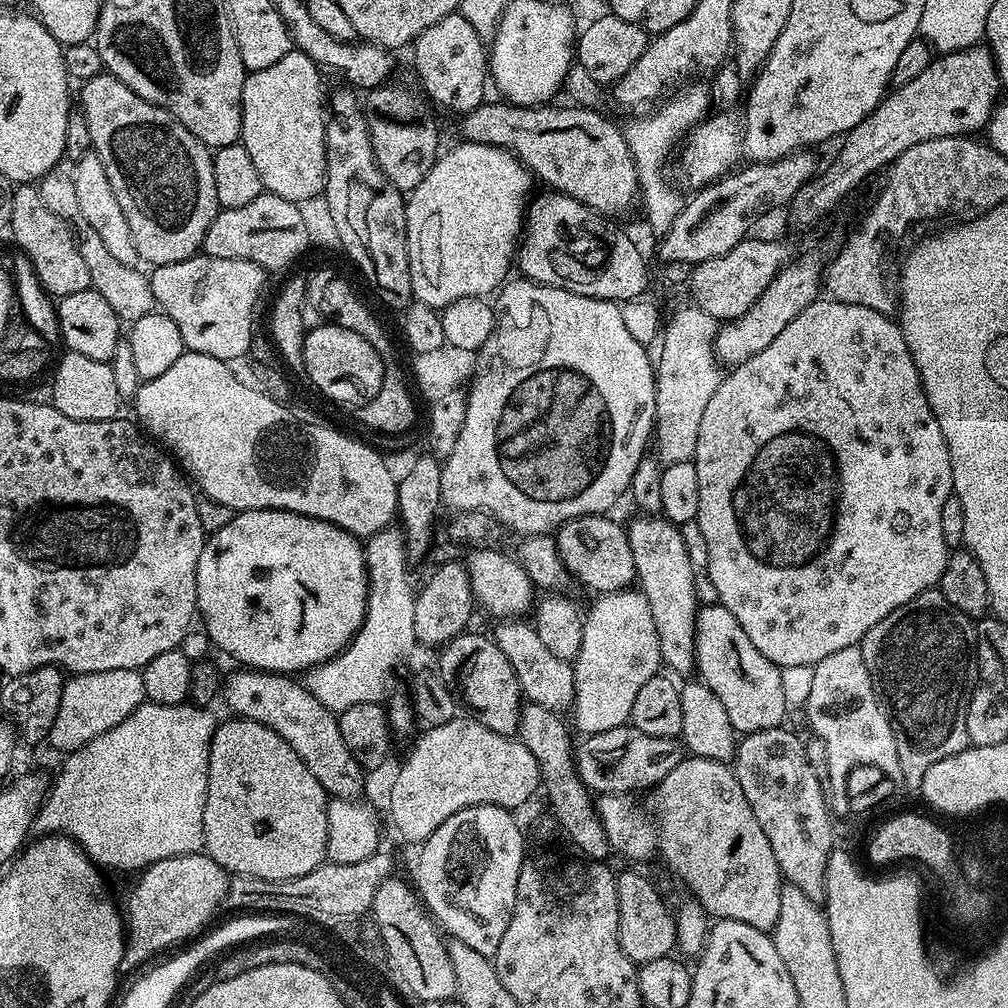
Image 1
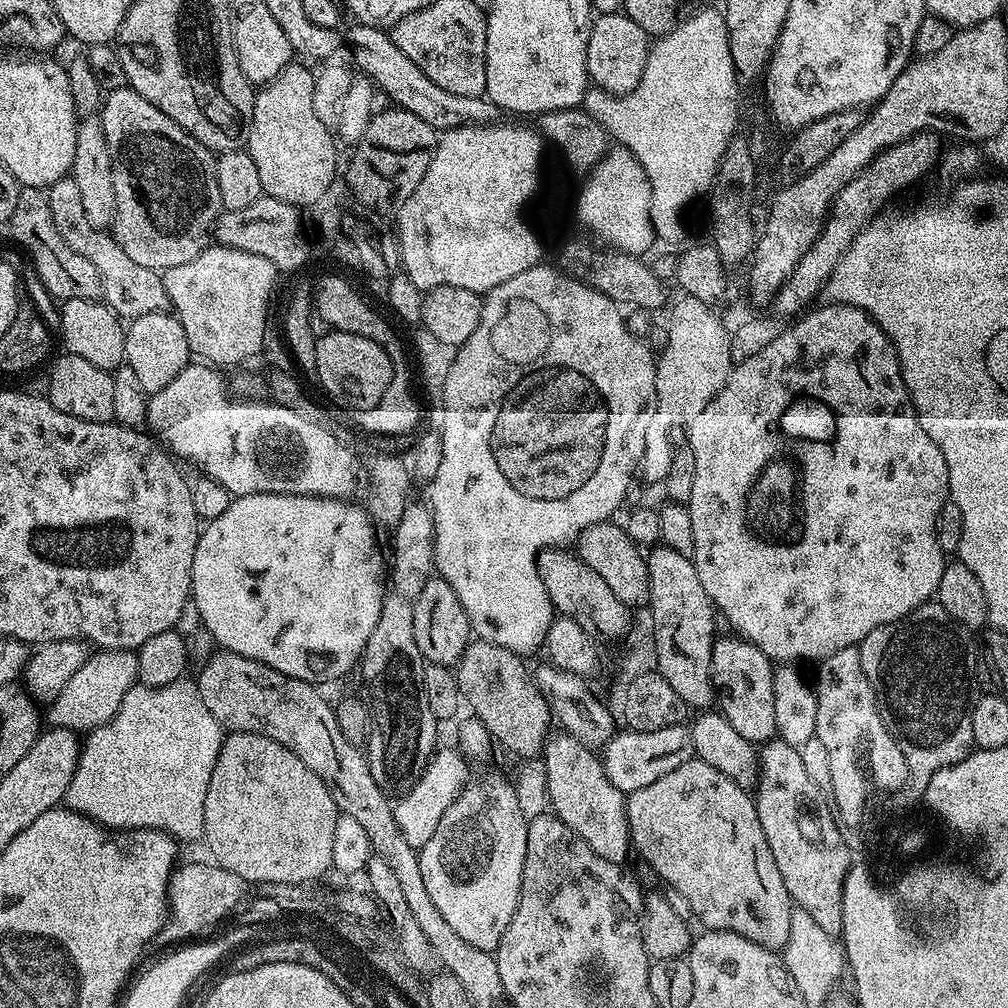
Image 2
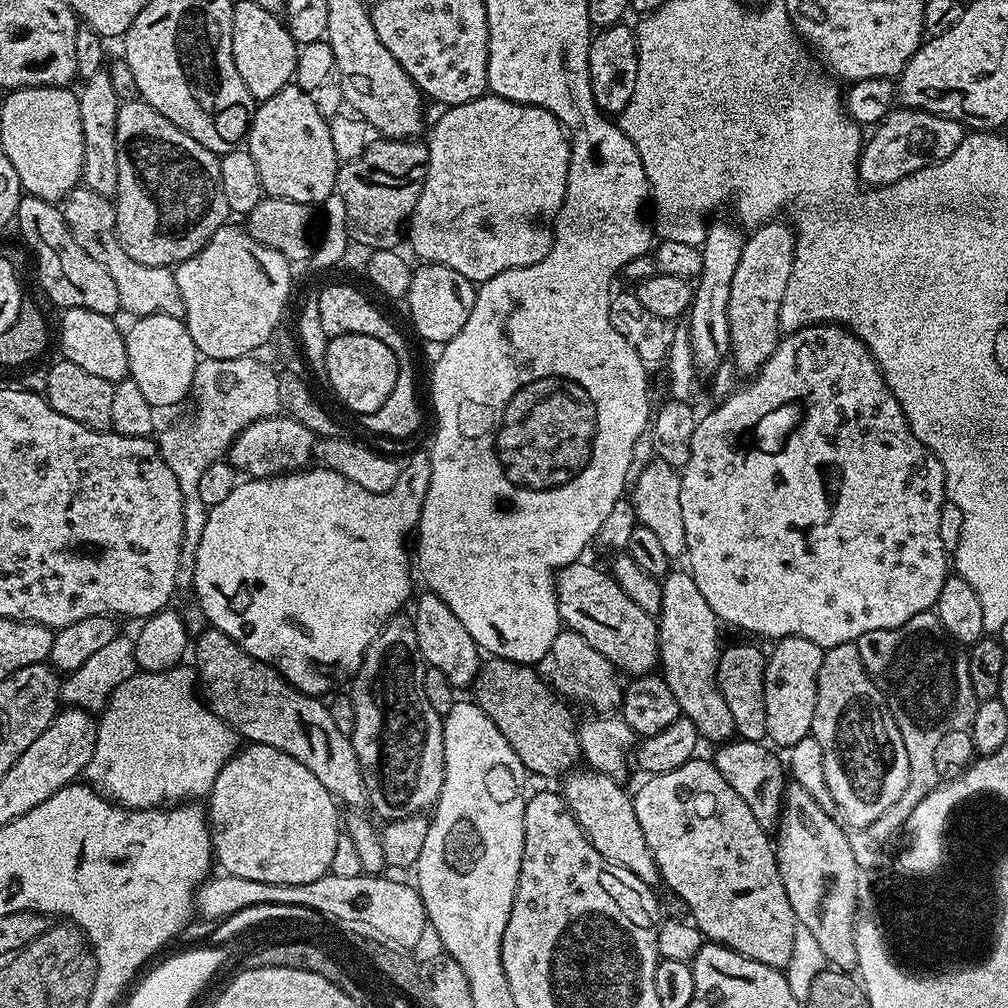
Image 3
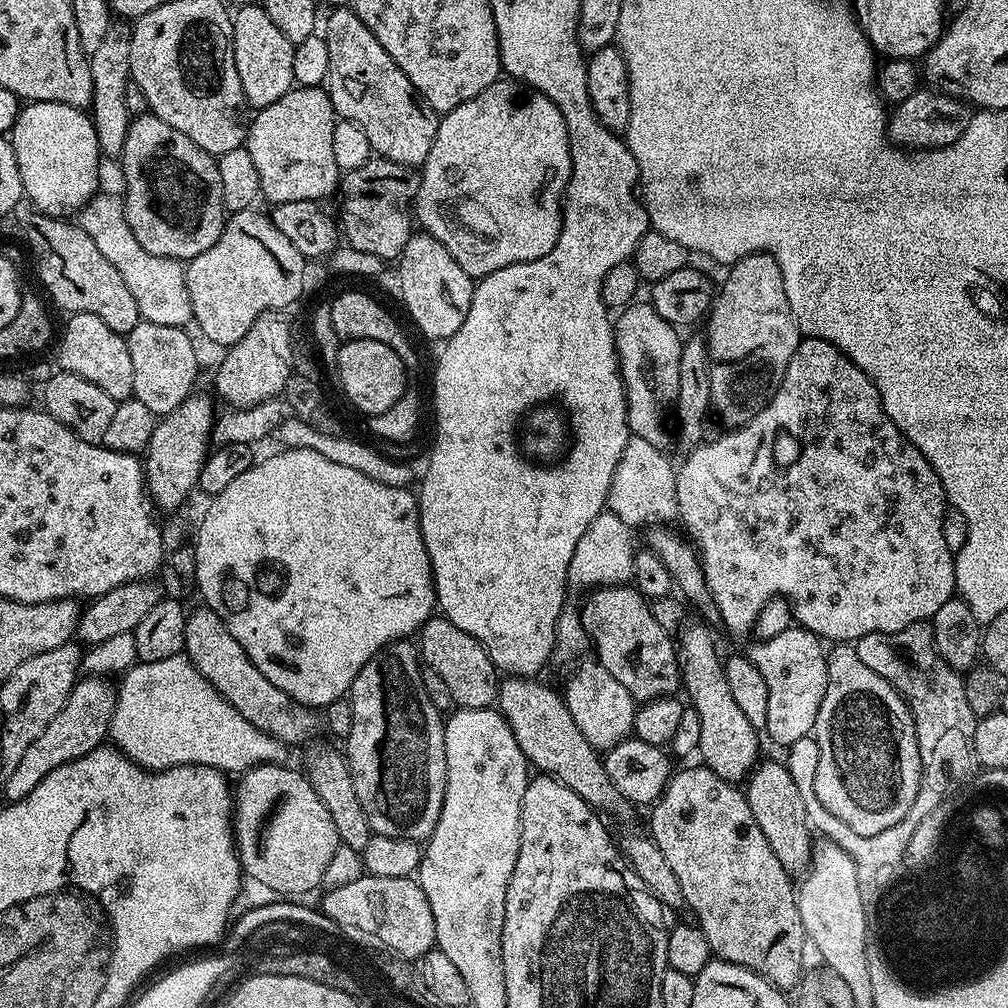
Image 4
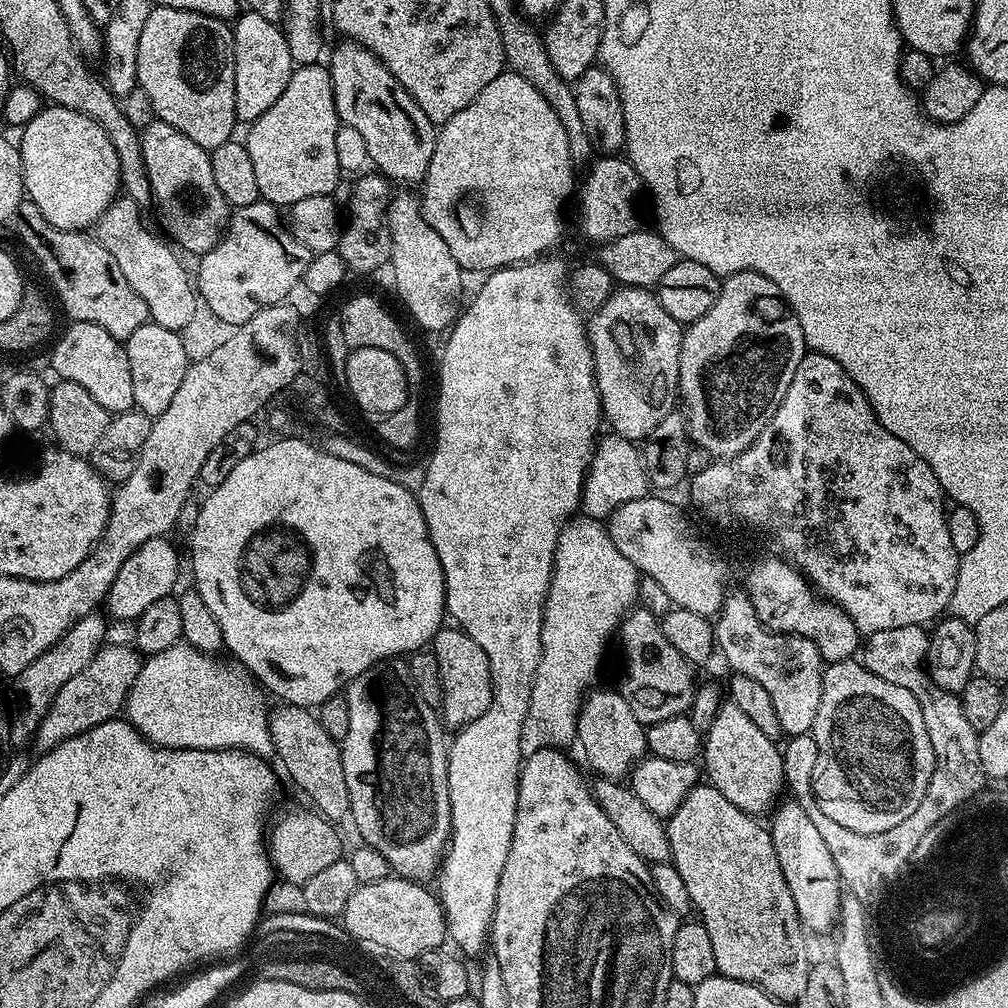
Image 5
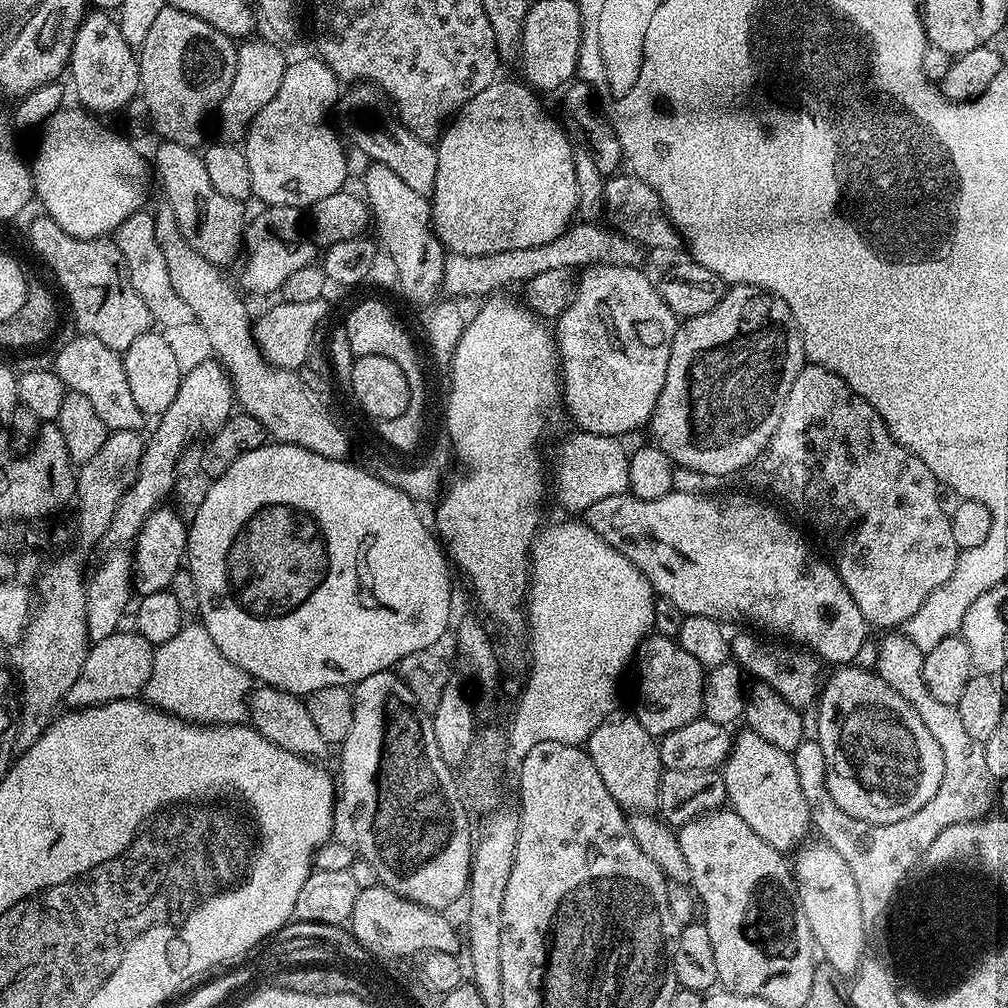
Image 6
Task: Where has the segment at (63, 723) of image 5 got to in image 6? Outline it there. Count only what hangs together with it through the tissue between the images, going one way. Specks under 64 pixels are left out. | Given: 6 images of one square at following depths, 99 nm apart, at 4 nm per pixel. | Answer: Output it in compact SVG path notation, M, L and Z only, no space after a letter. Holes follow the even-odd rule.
M115 632L110 634L110 638L97 640L89 647L82 674L78 674L74 686L70 686L68 691L67 703L72 706L87 706L139 697L146 682L150 682L150 670L154 670L154 646L146 642L146 638L142 638L139 632Z

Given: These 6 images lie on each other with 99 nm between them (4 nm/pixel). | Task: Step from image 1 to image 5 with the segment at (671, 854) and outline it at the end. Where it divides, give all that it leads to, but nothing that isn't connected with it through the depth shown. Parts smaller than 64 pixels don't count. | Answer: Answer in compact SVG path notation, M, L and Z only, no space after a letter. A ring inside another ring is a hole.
M701 782L686 794L682 806L667 817L671 863L676 865L678 874L682 874L682 882L686 882L686 890L690 890L699 923L704 924L706 934L710 934L717 973L747 984L757 984L765 994L781 1002L795 1002L802 990L806 990L810 967L808 944L804 941L806 929L794 906L794 894L790 894L790 886L786 886L786 874L778 862L772 833L760 823L757 817L738 810L730 798L722 798L720 791L711 784Z

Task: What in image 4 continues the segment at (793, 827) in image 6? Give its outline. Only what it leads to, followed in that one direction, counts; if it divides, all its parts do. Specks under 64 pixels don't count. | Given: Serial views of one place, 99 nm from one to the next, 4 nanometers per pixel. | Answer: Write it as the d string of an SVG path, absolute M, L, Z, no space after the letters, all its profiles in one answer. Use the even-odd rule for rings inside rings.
M689 623L683 629L682 635L678 640L678 659L680 661L680 679L682 681L683 691L688 691L691 707L696 709L698 722L701 726L701 740L698 749L698 756L701 756L703 767L710 769L718 778L740 782L751 773L752 769L758 763L760 752L760 740L758 729L750 726L748 719L742 714L734 702L734 697L730 694L730 686L726 683L726 674L724 673L724 660L722 656L716 653L716 644L712 641L712 636L700 624Z

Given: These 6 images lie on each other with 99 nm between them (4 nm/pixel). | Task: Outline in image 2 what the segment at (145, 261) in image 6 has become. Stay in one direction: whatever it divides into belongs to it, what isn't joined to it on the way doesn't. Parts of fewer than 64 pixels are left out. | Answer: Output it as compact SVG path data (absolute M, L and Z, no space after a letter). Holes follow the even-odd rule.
M71 175L63 176L58 182L51 184L46 195L54 226L58 226L66 246L70 246L74 254L82 254L82 258L86 258L86 262L92 263L94 270L98 270L103 303L114 309L121 320L131 322L134 318L142 318L142 314L169 311L163 275L157 269L138 266L138 262L133 262L126 255L126 250L122 250L115 236L88 221L78 186Z

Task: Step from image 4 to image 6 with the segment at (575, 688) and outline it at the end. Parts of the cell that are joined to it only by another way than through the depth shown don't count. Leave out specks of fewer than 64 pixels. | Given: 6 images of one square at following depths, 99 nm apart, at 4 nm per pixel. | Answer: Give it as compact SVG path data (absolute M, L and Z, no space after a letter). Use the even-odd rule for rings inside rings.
M617 715L603 720L588 736L586 751L594 762L606 790L628 814L652 814L660 807L658 790L660 789L660 745L657 737L650 735L636 721L635 715Z

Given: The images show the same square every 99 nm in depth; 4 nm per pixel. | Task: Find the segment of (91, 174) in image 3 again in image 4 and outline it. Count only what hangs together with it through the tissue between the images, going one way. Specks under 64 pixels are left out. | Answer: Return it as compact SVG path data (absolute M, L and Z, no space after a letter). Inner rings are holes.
M113 23L109 28L106 38L102 42L102 46L98 46L98 50L94 50L94 54L90 57L88 65L90 66L90 74L92 75L92 103L90 105L90 115L95 126L95 134L98 136L99 148L103 157L116 159L123 155L125 138L128 133L128 127L131 124L132 117L126 110L126 86L132 79L132 71L130 70L130 32L127 27L123 28L123 23Z

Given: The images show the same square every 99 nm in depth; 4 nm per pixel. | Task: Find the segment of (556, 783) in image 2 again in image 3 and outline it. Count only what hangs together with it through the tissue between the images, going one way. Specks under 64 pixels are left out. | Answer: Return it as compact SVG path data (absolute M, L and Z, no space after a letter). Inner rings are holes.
M573 770L563 777L562 795L565 804L572 812L588 840L612 864L630 870L642 882L650 886L661 883L660 867L654 862L654 854L650 846L646 846L646 834L642 834L642 826L638 826L638 818L634 814L632 796L624 793L621 781L611 780L606 774L591 770Z

